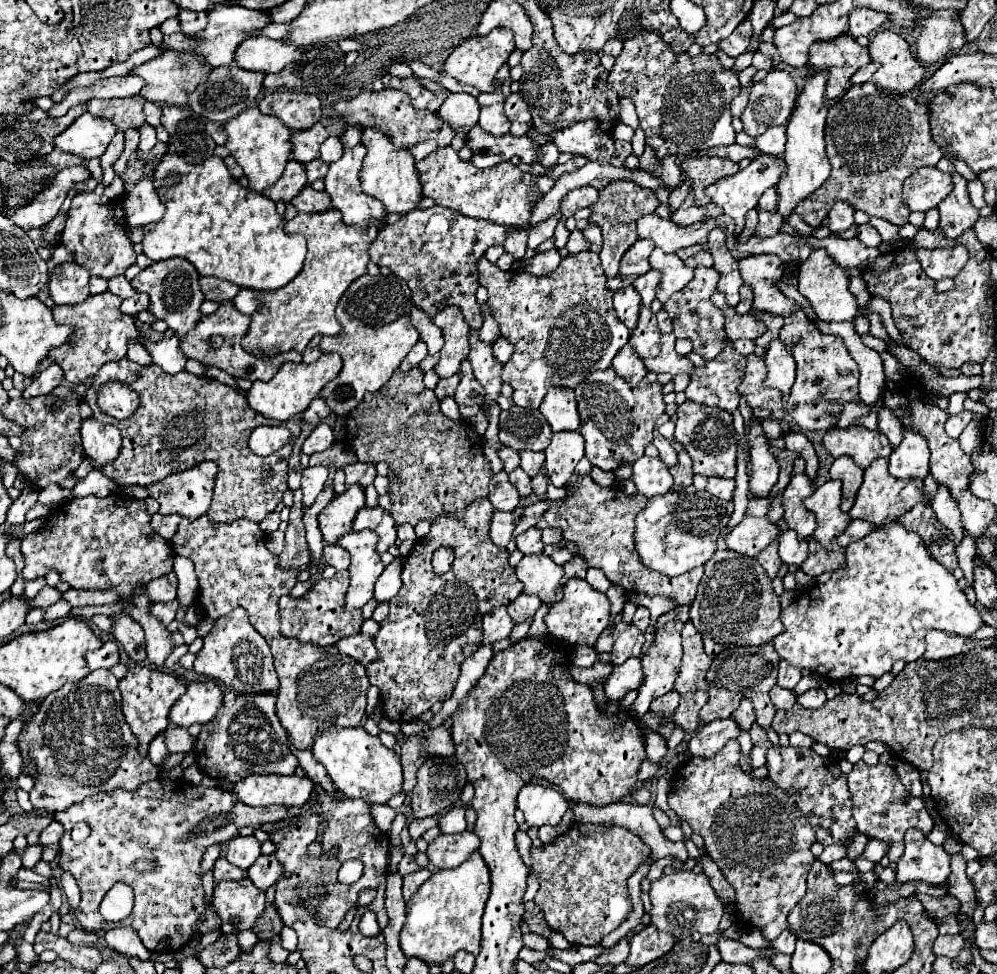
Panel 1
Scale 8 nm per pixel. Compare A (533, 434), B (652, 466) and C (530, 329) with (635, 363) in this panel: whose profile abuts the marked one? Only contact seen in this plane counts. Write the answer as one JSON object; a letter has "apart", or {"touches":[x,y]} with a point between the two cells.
{"A":"apart","B":"apart","C":{"touches":[617,353]}}

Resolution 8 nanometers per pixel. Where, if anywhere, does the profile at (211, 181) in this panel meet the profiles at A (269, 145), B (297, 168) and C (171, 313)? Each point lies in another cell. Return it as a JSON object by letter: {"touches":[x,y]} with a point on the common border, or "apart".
{"A":{"touches":[255,191]},"B":{"touches":[268,198]},"C":{"touches":[182,258]}}

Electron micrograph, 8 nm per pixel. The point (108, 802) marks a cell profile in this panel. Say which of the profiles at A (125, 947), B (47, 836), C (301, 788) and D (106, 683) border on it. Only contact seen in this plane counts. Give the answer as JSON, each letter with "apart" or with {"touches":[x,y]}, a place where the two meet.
{"A":{"touches":[136,935]},"B":{"touches":[62,827]},"C":{"touches":[256,806]},"D":{"touches":[105,793]}}

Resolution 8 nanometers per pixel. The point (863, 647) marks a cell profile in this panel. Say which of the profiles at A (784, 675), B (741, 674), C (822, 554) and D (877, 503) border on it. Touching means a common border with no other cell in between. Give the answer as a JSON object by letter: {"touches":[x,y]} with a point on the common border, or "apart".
{"A":{"touches":[791,663]},"B":{"touches":[775,650]},"C":{"touches":[845,561]},"D":{"touches":[885,521]}}

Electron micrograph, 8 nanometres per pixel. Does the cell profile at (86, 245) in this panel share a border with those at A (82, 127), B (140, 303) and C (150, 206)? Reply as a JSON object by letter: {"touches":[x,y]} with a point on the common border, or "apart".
{"A":"apart","B":"apart","C":{"touches":[124,214]}}

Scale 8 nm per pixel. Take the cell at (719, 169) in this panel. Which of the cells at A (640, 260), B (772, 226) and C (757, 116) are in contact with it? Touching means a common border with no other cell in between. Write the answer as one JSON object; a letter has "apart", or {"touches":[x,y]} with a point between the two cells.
{"A":"apart","B":"apart","C":"apart"}

